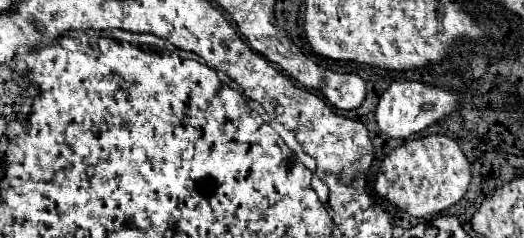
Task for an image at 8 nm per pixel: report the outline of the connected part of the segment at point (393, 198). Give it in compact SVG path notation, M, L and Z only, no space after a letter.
M428 135L406 141L384 161L376 177L376 193L418 219L456 205L470 185L470 163L460 145L446 135Z

